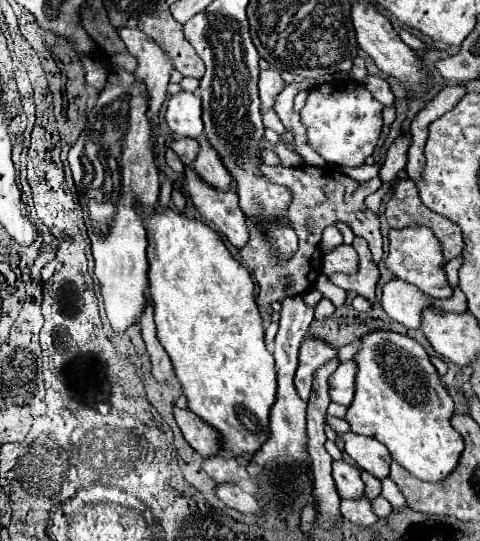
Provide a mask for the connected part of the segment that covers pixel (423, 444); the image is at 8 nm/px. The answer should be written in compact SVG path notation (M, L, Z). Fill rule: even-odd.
M372 331L360 337L356 363L354 401L346 411L352 433L374 437L384 443L406 471L422 481L442 481L458 463L464 441L452 429L452 397L440 381L424 347L408 335Z

